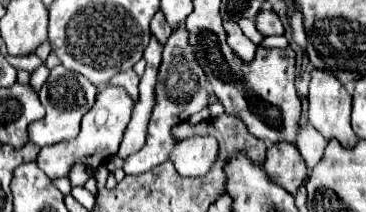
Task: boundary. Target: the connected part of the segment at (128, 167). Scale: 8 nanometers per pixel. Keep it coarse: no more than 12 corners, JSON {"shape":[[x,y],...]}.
{"shape":[[185,27],[171,33],[143,149],[127,175],[185,155],[171,127],[209,105],[205,75]]}

